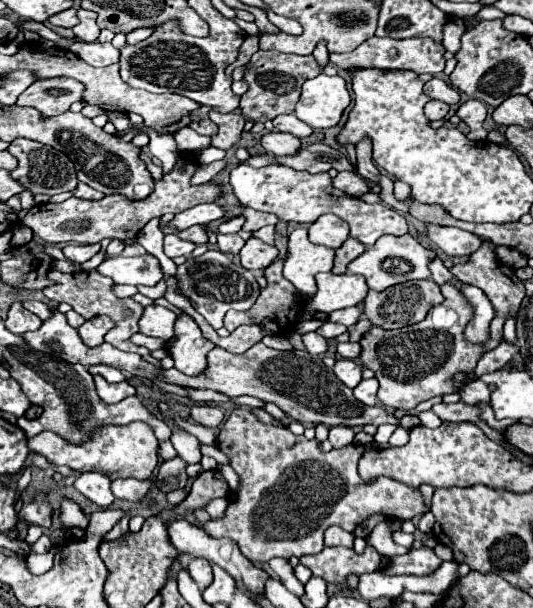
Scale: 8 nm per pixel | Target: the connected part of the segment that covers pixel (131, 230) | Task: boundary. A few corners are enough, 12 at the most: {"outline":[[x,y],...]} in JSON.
{"outline":[[193,153],[147,199],[36,204],[23,223],[45,243],[135,243],[155,217],[223,197]]}

